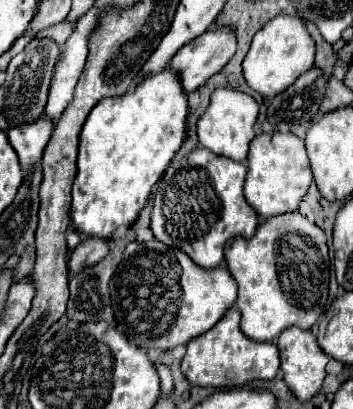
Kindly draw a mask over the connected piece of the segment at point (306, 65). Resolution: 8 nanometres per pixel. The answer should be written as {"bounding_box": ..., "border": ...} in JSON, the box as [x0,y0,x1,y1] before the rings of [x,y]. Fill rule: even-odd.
{"bounding_box":[242,16,314,98],"border":[[[276,16],[256,32],[252,46],[242,62],[244,78],[252,90],[264,98],[274,98],[314,66],[314,52],[314,40],[298,16]]]}

